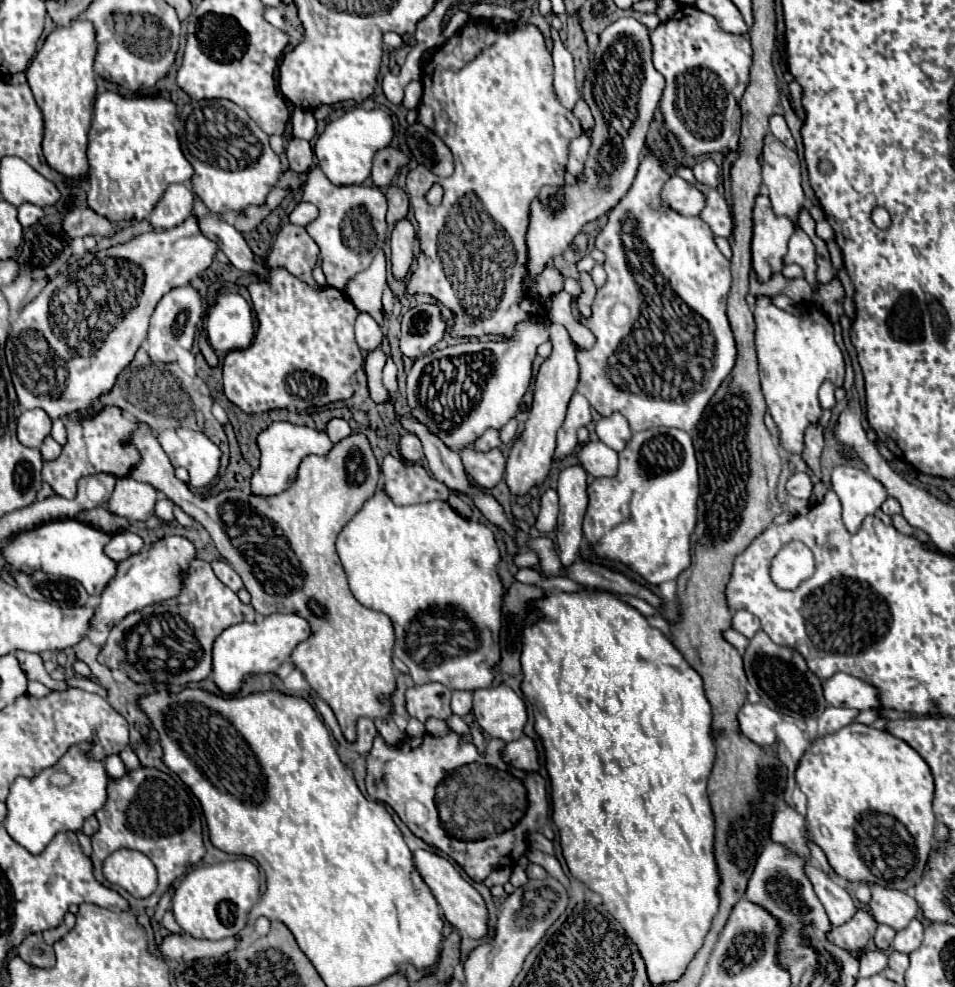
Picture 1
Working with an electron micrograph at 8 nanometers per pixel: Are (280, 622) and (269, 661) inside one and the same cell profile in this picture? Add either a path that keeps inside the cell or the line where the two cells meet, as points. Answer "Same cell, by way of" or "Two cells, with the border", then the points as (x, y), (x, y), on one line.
Same cell, by way of (277, 639)

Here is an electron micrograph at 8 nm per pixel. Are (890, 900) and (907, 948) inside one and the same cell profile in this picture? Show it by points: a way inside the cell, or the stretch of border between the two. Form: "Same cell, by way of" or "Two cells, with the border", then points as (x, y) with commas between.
Two cells, with the border (896, 932), (901, 931), (901, 929), (905, 929), (905, 927), (908, 927), (909, 923), (914, 918), (916, 918)

